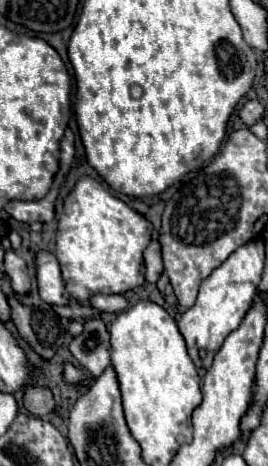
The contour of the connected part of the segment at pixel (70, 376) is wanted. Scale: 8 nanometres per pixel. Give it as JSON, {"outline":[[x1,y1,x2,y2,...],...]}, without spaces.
{"outline":[[69,363,65,365,63,375,65,375,65,379,67,379,69,383,81,383,81,387,87,387,87,385,91,383,91,379,87,379,87,375,85,375,83,369,77,369,77,367,69,365]]}

